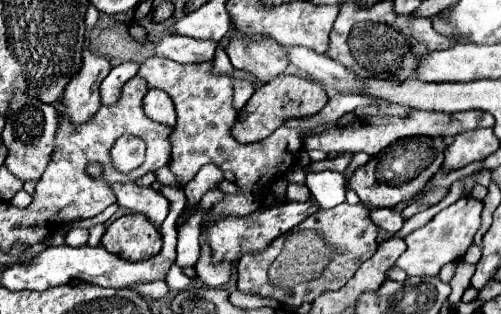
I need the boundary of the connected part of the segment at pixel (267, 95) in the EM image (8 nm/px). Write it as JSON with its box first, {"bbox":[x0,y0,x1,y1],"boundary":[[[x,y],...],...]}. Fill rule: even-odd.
{"bbox":[232,74,328,144],"boundary":[[[280,74],[272,82],[256,88],[252,98],[238,112],[238,120],[236,120],[236,126],[232,130],[232,136],[242,144],[264,140],[264,136],[270,136],[284,120],[318,114],[326,106],[326,102],[328,102],[328,96],[318,82],[304,78],[304,76]]]}

